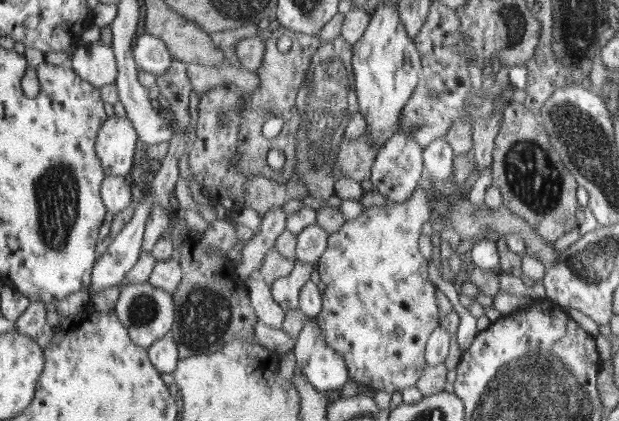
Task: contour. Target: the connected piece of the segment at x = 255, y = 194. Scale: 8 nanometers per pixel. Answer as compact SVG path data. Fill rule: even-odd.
M264 175L248 176L246 207L264 217L272 208L282 207L289 198L303 199L307 195L305 185L277 182Z

